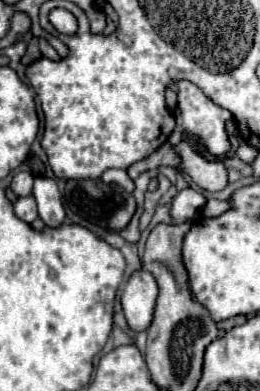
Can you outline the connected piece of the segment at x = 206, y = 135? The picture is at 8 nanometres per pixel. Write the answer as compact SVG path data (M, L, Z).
M179 81L177 83L179 87L179 107L181 107L181 113L175 117L177 119L177 127L175 131L171 133L169 141L173 145L177 145L181 141L181 135L183 131L191 133L191 135L197 135L201 139L201 143L209 149L209 153L213 153L215 157L223 157L227 151L230 150L230 142L225 131L225 123L229 119L233 119L233 115L219 107L213 99L209 99L199 87L195 87L191 81Z

